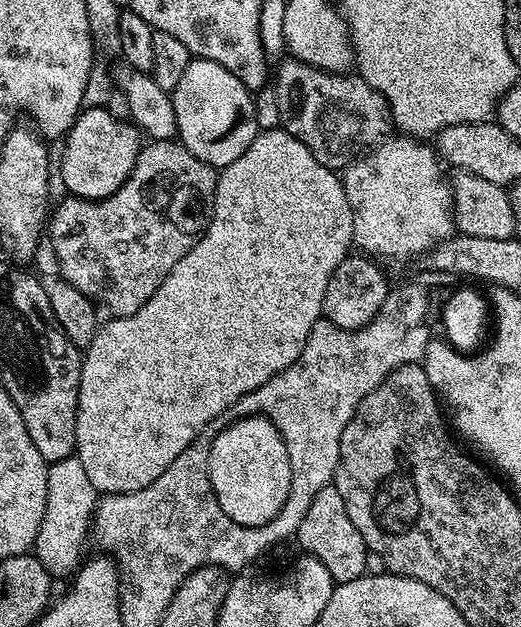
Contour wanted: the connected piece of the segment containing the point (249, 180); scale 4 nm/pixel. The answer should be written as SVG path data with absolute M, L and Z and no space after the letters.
M283 129L271 131L261 130L254 137L250 149L246 149L246 153L242 153L242 157L238 157L238 161L234 161L230 165L223 167L216 177L216 192L214 193L214 205L212 206L212 219L208 222L208 228L204 230L204 235L201 239L192 246L190 253L186 253L186 257L182 257L182 261L178 261L178 265L174 265L174 269L170 269L166 281L162 281L162 285L158 285L154 297L150 297L150 301L146 301L146 305L142 305L142 309L138 309L138 313L109 318L109 323L106 324L105 327L103 324L103 326L97 330L96 335L92 338L92 344L83 352L80 365L80 384L78 385L76 450L74 455L75 458L82 461L82 469L86 469L86 477L90 477L90 485L94 485L94 489L97 493L103 493L104 495L130 493L131 491L142 489L146 485L153 483L158 477L162 477L162 473L174 461L174 457L181 455L193 441L201 438L201 436L205 434L204 430L206 430L223 411L225 411L225 413L231 412L233 405L242 397L246 397L246 393L258 389L258 385L262 385L266 381L270 381L270 377L282 373L300 356L302 349L306 345L306 337L310 337L310 329L322 318L322 301L326 293L326 285L330 285L330 277L334 277L334 269L338 269L338 265L342 265L342 261L353 250L353 233L354 217L352 216L352 206L346 197L343 178L341 178L333 168L322 165L322 161L318 161L318 157L314 157L314 153L310 153L310 149L306 149L306 145L302 145L302 141L298 141L298 137L294 137L289 131Z

